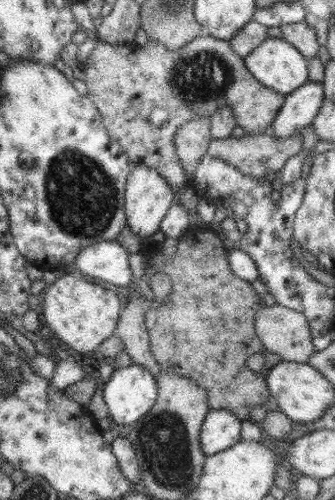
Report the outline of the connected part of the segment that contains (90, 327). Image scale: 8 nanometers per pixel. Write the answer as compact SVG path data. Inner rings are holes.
M70 272L58 278L54 284L46 286L42 299L42 316L51 332L70 349L82 354L96 351L104 340L115 335L123 310L123 302L116 292L105 290L92 280L86 280Z

